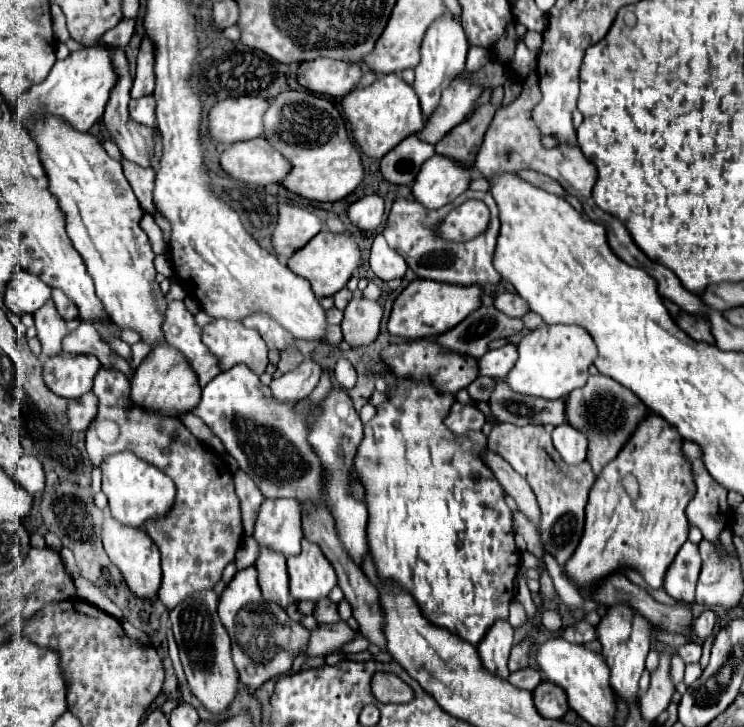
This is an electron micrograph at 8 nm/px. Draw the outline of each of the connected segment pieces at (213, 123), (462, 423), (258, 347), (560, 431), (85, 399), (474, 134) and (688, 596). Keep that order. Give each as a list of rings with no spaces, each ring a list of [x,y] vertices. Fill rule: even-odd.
[[[239,96],[217,102],[209,112],[211,136],[225,144],[257,138],[265,132],[263,116],[267,108],[269,100],[259,96]]]
[[[455,402],[449,410],[449,414],[445,416],[445,426],[459,436],[465,436],[471,430],[477,432],[483,428],[483,424],[485,424],[485,416],[481,410],[477,410],[473,406],[463,406],[459,402]]]
[[[213,320],[203,326],[201,338],[203,344],[219,358],[221,370],[229,370],[235,364],[245,364],[261,376],[269,364],[263,338],[255,330],[245,328],[241,322]]]
[[[561,424],[553,430],[551,438],[553,438],[557,452],[567,464],[581,464],[585,460],[587,438],[579,430],[571,428],[569,424]]]
[[[89,392],[77,400],[69,400],[65,410],[65,426],[71,432],[85,432],[95,414],[97,414],[97,398],[93,396],[93,392]]]
[[[479,106],[471,114],[471,118],[467,118],[465,122],[461,122],[449,134],[443,136],[443,140],[435,146],[435,152],[465,164],[473,164],[483,142],[483,134],[487,132],[495,112],[497,106]]]
[[[687,540],[665,574],[665,584],[663,584],[665,592],[675,600],[693,602],[699,570],[701,570],[701,558],[697,544]]]

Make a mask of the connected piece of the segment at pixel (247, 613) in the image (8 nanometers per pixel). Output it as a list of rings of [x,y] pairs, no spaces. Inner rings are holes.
[[[253,566],[239,570],[227,584],[219,600],[219,618],[231,636],[233,660],[239,670],[239,680],[247,688],[257,690],[269,678],[283,676],[291,668],[293,658],[299,652],[305,652],[305,638],[309,636],[309,632],[289,630],[281,626],[279,618],[275,618],[275,614],[261,596],[257,584],[257,570]]]

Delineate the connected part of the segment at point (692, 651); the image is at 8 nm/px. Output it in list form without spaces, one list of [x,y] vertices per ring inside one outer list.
[[[687,642],[683,646],[679,646],[675,650],[675,654],[679,654],[683,658],[683,662],[699,662],[701,658],[701,644],[695,644],[695,642]]]

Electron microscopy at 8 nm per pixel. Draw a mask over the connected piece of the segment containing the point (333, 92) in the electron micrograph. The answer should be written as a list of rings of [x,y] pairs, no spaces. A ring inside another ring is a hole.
[[[317,58],[303,62],[297,72],[301,86],[309,88],[315,94],[341,98],[353,88],[357,88],[363,70],[359,64],[341,62],[333,58]]]

